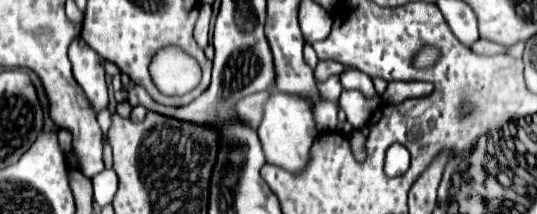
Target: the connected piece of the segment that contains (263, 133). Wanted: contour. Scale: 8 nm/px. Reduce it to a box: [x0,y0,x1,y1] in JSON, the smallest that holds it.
[258,90,318,170]

